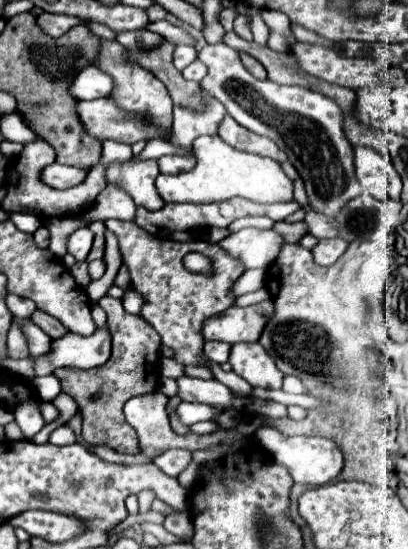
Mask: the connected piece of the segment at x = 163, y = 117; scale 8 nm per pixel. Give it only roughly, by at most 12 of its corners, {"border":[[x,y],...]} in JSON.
{"border":[[104,41],[96,67],[114,77],[118,107],[172,127],[164,83]]}

